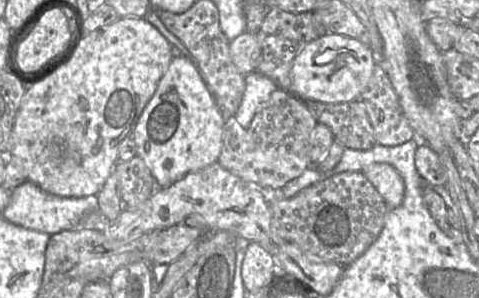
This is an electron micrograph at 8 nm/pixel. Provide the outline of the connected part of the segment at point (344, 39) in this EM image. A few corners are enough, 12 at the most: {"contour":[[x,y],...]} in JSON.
{"contour":[[326,33],[295,57],[289,92],[357,100],[376,64],[368,44]]}

